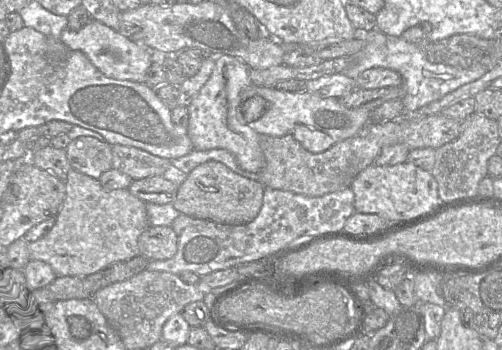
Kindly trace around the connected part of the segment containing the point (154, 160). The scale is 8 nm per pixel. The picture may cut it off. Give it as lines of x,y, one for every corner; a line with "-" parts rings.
114,145
111,154
112,167
133,180
162,176
170,165
170,160
135,147

